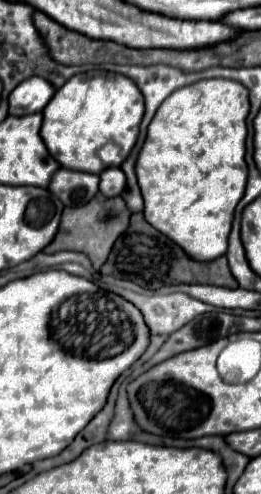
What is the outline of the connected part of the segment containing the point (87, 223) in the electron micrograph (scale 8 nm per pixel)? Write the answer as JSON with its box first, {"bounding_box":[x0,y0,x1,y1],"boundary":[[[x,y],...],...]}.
{"bounding_box":[43,192,131,270],"boundary":[[[99,192],[91,202],[77,206],[77,208],[65,208],[63,210],[59,232],[57,232],[55,240],[43,252],[53,254],[59,250],[79,250],[79,252],[85,252],[91,258],[93,268],[99,270],[103,266],[103,262],[107,260],[115,240],[127,230],[129,218],[131,218],[131,212],[129,212],[129,208],[121,196],[105,198]]]}

